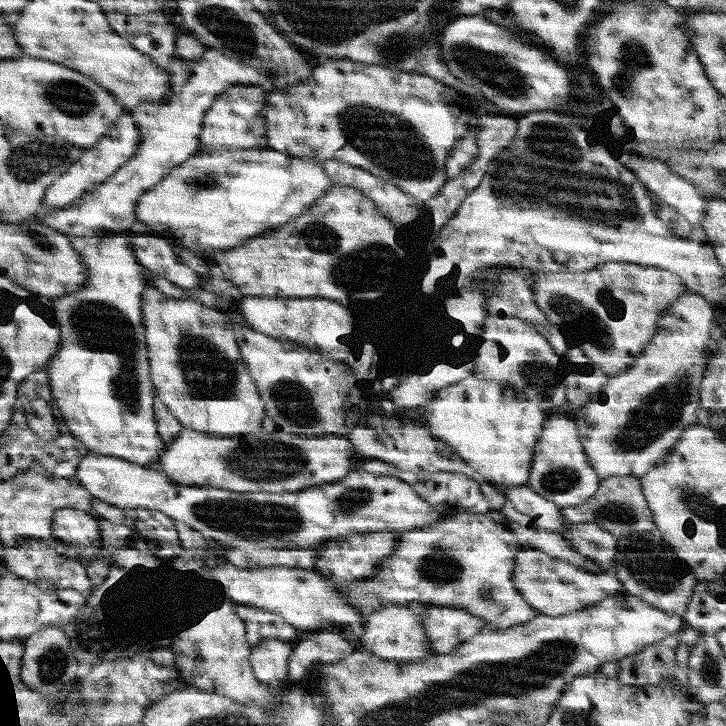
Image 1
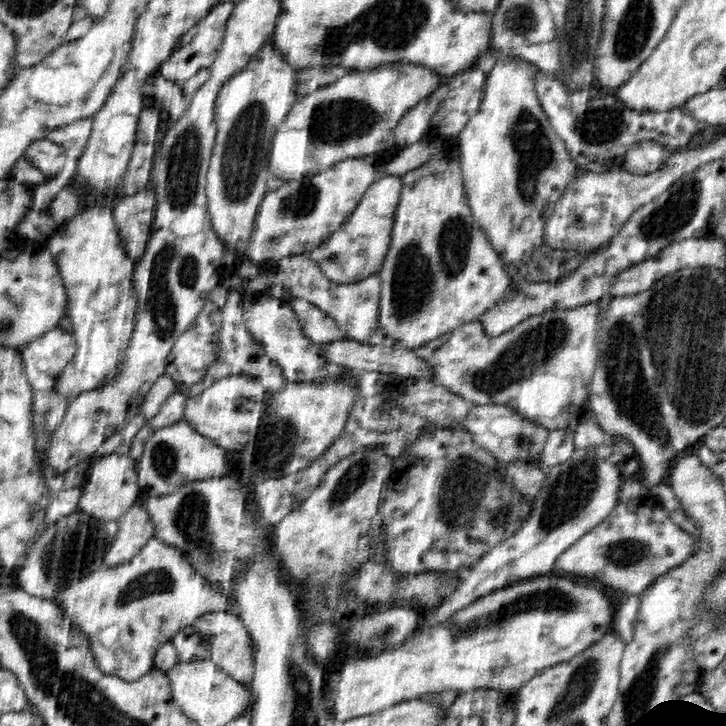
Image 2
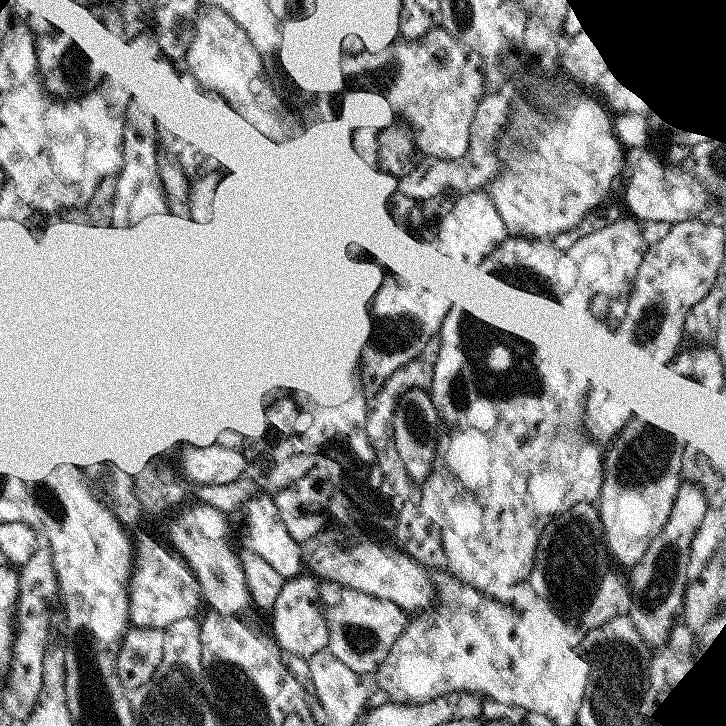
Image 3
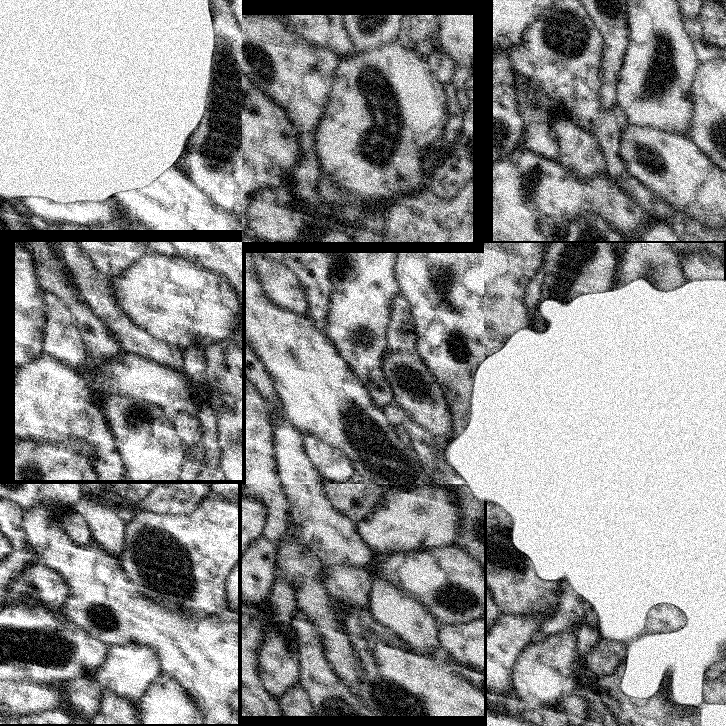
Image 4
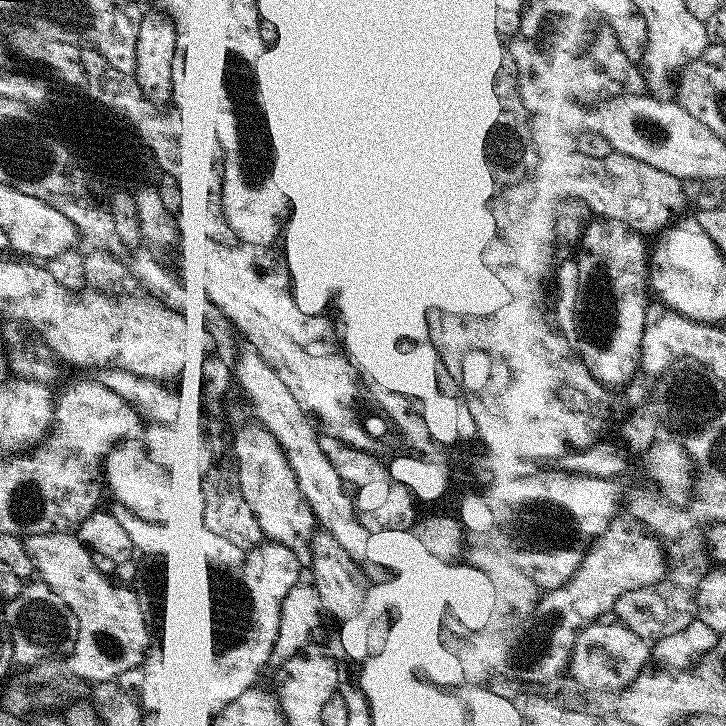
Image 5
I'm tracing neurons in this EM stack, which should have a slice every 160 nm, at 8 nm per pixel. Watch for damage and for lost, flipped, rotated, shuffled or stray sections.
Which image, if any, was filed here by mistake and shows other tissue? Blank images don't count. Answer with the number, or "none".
none

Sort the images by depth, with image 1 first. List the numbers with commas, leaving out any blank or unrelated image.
1, 2, 3, 4, 5

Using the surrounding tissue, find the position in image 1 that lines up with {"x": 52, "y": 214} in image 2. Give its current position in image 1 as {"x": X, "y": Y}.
{"x": 329, "y": 637}

